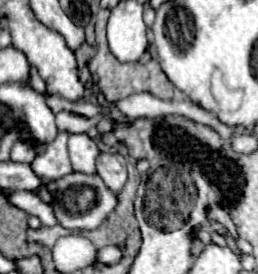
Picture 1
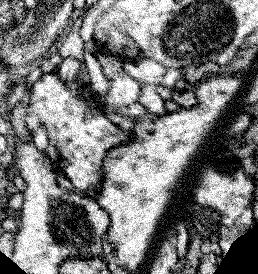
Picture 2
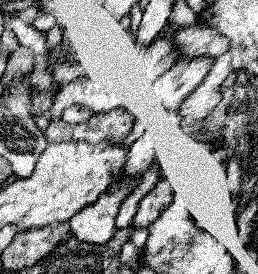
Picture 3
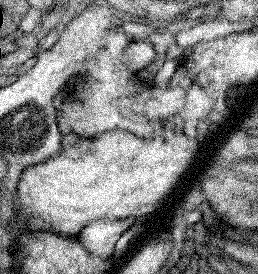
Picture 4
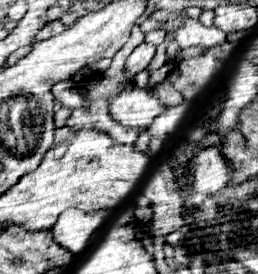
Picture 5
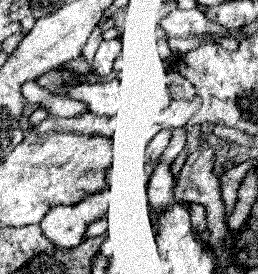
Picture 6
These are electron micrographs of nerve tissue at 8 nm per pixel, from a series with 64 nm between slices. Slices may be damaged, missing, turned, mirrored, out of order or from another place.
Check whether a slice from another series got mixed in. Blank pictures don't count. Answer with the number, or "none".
1

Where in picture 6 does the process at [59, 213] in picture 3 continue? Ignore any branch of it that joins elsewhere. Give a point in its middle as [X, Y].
[49, 170]

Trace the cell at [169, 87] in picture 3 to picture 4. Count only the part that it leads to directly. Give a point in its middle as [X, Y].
[198, 104]

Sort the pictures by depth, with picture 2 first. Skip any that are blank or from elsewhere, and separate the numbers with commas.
2, 4, 5, 6, 3

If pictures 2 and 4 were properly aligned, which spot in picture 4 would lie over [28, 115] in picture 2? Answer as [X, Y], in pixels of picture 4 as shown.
[84, 47]

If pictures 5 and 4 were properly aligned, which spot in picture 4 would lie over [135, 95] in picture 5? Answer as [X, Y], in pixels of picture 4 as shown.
[145, 92]

